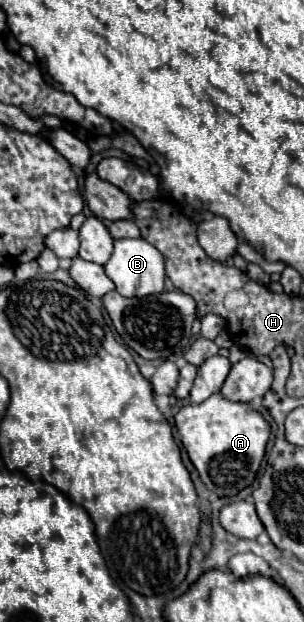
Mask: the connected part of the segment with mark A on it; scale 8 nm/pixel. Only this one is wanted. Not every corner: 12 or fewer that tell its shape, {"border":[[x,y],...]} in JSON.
{"border":[[215,393],[175,425],[209,491],[253,485],[271,427]]}

